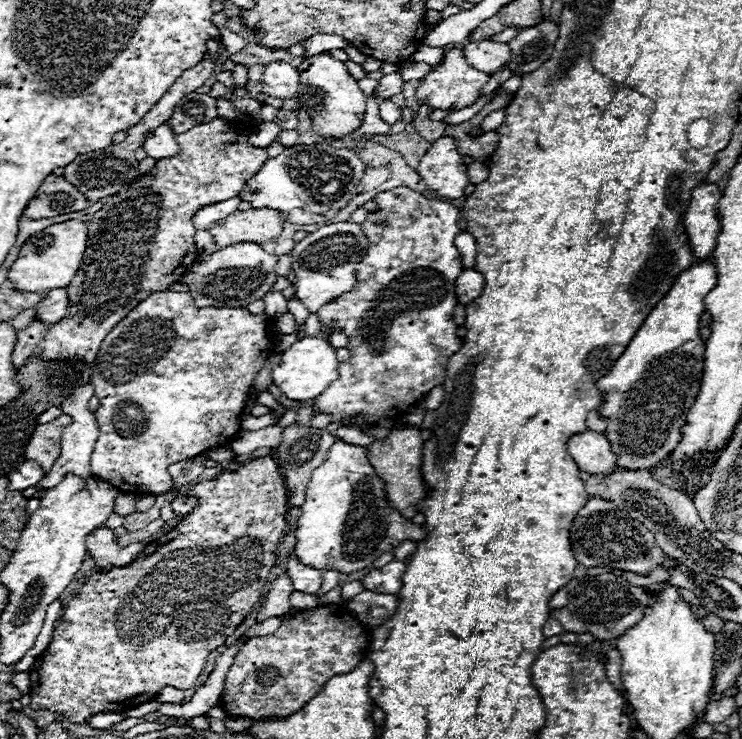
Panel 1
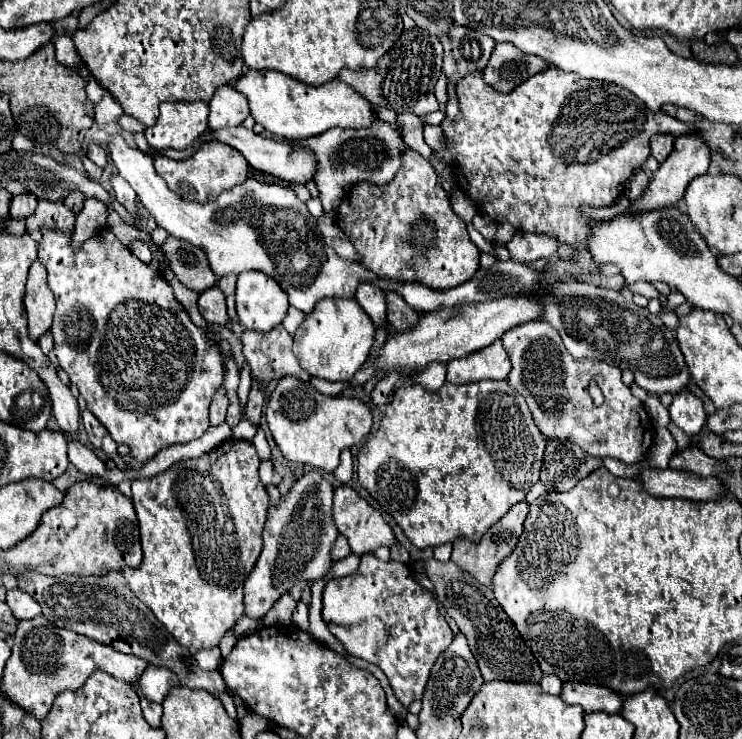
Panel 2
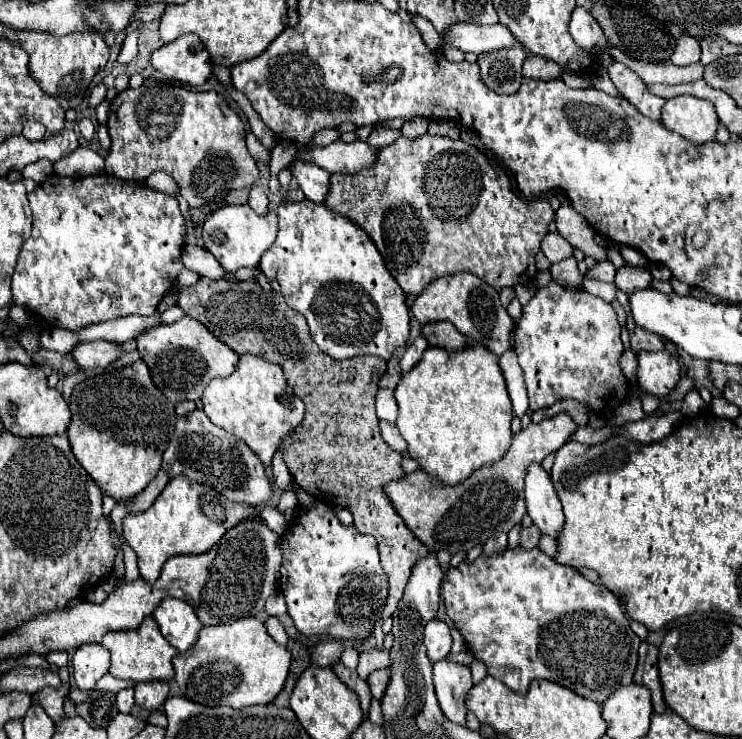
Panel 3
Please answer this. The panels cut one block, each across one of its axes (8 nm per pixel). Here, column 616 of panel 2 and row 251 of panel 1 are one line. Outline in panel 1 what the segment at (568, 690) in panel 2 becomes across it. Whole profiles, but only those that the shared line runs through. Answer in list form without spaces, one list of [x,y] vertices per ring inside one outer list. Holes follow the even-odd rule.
[[[700,182],[684,216],[684,226],[692,244],[692,252],[696,258],[704,260],[710,258],[716,248],[716,234],[720,234],[720,220],[718,220],[718,202],[722,198],[722,190],[718,184]]]

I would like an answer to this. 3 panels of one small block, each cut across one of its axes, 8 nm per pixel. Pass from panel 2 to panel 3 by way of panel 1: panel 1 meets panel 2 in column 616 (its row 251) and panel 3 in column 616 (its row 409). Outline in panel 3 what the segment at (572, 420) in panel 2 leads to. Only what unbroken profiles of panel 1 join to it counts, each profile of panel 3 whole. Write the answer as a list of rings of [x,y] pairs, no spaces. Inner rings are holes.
[[[556,282],[536,290],[514,330],[514,352],[524,370],[532,410],[572,398],[586,404],[590,412],[608,414],[628,398],[628,380],[620,368],[624,346],[616,312],[586,290],[562,288]]]

